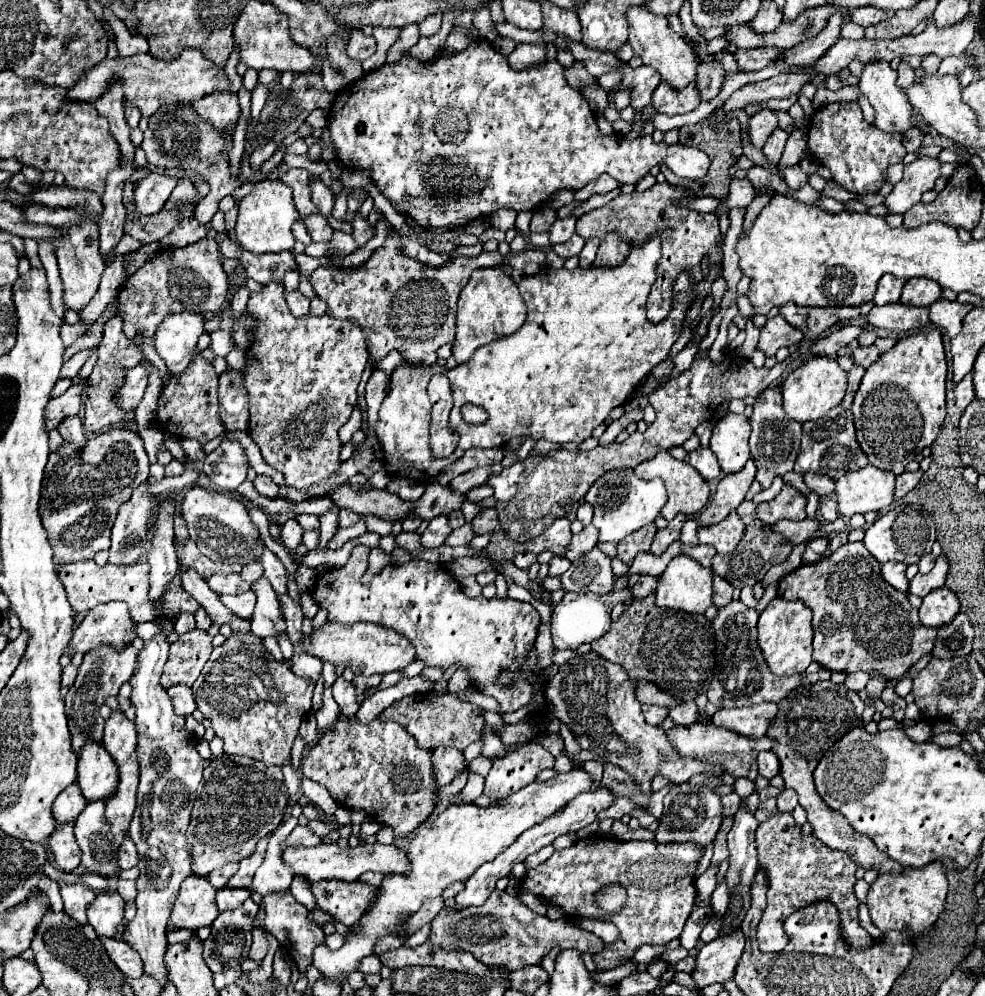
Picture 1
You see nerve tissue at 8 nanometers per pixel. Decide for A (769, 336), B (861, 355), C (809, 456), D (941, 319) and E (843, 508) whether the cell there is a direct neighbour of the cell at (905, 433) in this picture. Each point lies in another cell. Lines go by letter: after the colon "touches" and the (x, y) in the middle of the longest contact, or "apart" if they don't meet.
A: apart
B: touches (874, 362)
C: touches (856, 437)
D: touches (937, 327)
E: touches (882, 470)

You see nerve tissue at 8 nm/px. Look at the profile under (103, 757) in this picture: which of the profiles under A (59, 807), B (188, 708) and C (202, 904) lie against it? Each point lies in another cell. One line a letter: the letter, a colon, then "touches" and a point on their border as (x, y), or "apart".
A: touches (81, 792)
B: apart
C: apart

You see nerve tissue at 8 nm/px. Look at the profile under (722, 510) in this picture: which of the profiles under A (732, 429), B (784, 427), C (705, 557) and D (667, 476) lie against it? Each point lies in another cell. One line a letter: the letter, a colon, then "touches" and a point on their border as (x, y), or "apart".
A: touches (737, 471)
B: touches (755, 466)
C: apart
D: touches (704, 508)

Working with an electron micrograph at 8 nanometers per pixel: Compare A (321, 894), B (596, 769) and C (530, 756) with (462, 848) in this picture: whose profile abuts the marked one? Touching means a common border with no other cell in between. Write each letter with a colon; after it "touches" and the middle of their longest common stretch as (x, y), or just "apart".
A: touches (367, 909)
B: touches (589, 775)
C: touches (515, 791)

